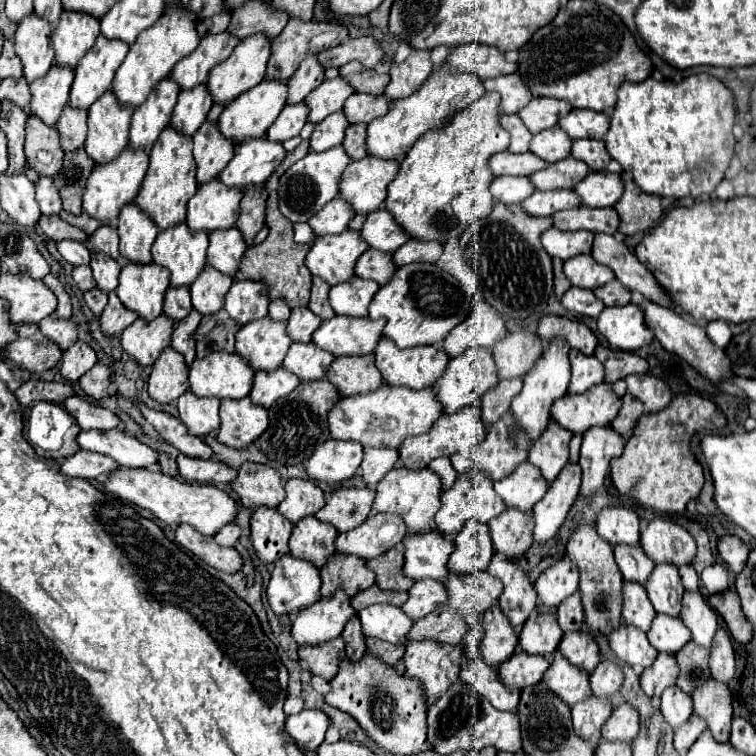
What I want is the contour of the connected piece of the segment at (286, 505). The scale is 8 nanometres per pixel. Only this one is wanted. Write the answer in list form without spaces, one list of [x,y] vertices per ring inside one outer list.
[[[287,480],[285,500],[277,506],[277,512],[285,516],[291,524],[297,524],[305,516],[315,516],[321,506],[325,506],[325,496],[321,488],[309,480]]]

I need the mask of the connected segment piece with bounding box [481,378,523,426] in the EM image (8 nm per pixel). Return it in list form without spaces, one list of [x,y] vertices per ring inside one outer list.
[[[519,378],[515,380],[503,380],[499,382],[499,386],[495,390],[491,390],[489,394],[485,394],[485,398],[481,398],[481,406],[483,406],[483,422],[485,426],[491,426],[493,422],[497,422],[497,418],[501,418],[501,414],[505,414],[513,402],[513,398],[521,392],[523,382]]]

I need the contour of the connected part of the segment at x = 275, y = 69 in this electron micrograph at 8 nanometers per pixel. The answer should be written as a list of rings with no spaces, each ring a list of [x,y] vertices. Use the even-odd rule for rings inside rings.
[[[289,18],[287,26],[283,28],[283,32],[271,40],[271,58],[267,62],[267,78],[285,82],[287,78],[293,76],[293,72],[305,60],[309,50],[319,53],[325,49],[333,48],[337,44],[341,44],[341,42],[345,42],[347,38],[349,36],[347,36],[345,26],[329,24],[329,22],[303,22],[299,18]],[[333,32],[337,32],[337,34]]]

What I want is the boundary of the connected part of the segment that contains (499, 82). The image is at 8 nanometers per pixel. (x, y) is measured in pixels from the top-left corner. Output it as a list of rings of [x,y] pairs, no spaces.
[[[517,74],[497,76],[491,80],[485,80],[483,84],[487,92],[497,92],[501,96],[499,114],[517,114],[533,98],[529,88],[523,84],[523,80]]]

